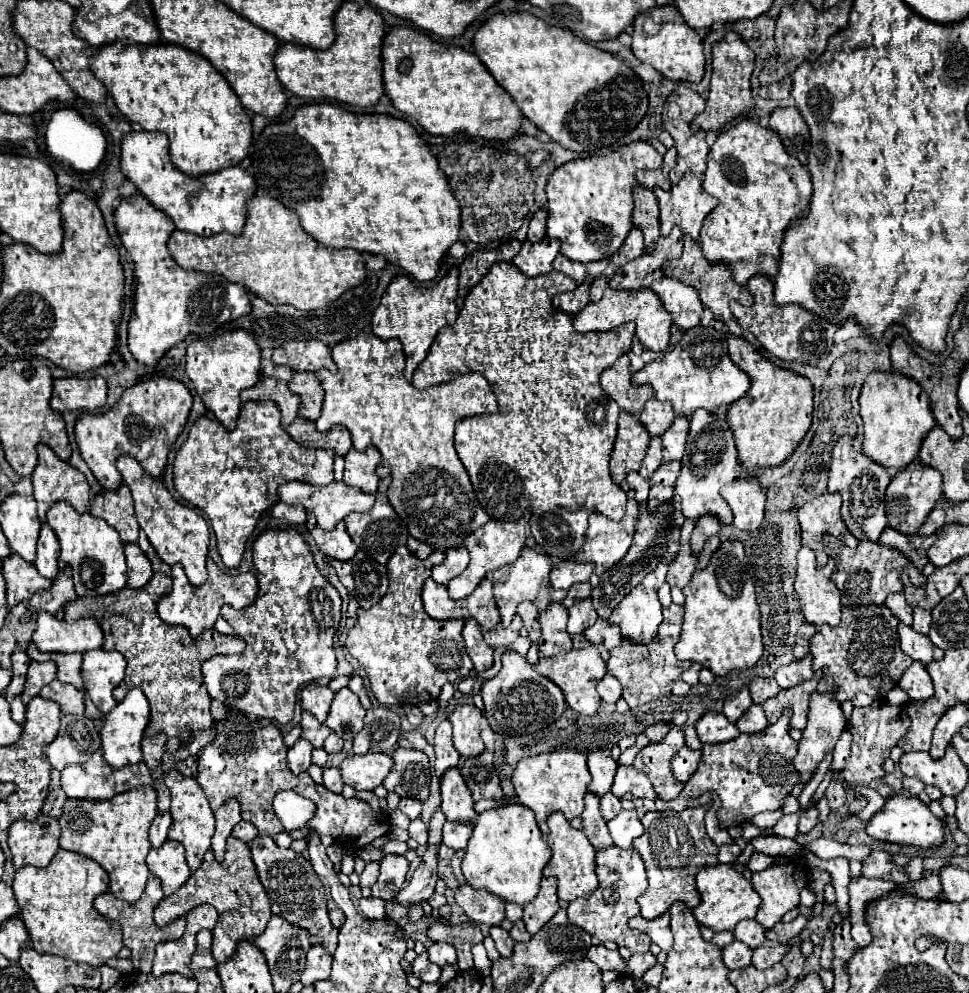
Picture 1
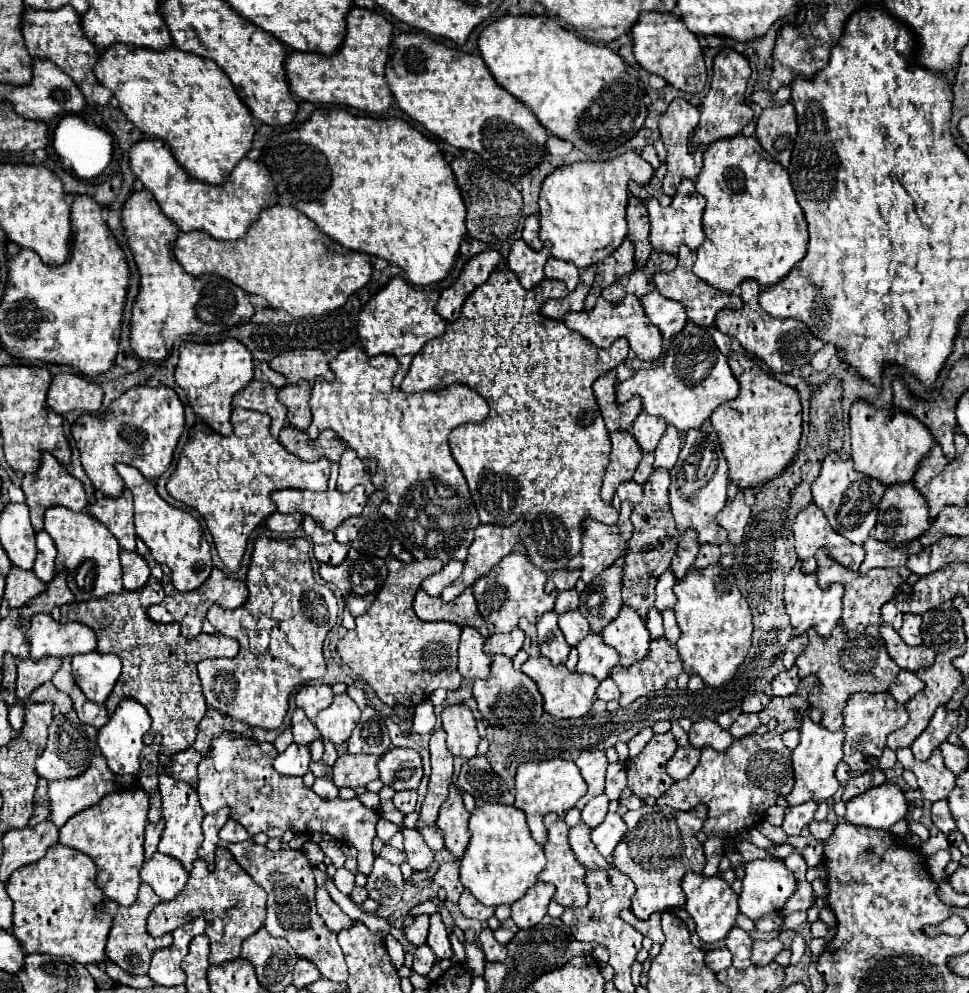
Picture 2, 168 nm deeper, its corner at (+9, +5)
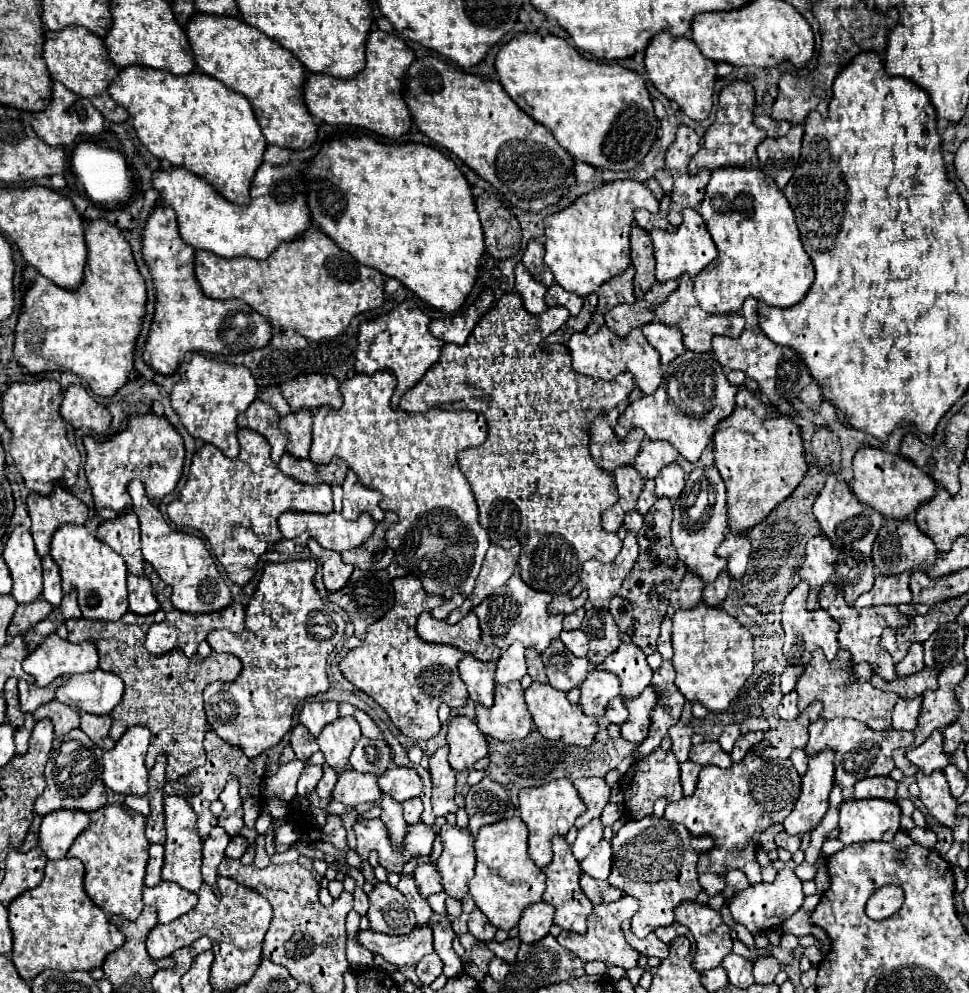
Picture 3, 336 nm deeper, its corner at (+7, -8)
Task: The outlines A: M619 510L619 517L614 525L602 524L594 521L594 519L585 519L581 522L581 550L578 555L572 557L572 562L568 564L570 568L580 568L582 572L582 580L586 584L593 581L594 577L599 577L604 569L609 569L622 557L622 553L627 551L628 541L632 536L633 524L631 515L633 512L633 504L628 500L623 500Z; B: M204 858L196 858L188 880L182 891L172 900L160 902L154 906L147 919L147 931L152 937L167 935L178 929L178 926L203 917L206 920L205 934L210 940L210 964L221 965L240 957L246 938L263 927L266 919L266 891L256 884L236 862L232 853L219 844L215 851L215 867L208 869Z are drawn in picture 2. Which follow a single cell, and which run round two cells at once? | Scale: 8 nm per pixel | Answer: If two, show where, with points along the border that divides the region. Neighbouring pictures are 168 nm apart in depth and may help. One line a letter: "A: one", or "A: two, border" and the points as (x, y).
A: one
B: one

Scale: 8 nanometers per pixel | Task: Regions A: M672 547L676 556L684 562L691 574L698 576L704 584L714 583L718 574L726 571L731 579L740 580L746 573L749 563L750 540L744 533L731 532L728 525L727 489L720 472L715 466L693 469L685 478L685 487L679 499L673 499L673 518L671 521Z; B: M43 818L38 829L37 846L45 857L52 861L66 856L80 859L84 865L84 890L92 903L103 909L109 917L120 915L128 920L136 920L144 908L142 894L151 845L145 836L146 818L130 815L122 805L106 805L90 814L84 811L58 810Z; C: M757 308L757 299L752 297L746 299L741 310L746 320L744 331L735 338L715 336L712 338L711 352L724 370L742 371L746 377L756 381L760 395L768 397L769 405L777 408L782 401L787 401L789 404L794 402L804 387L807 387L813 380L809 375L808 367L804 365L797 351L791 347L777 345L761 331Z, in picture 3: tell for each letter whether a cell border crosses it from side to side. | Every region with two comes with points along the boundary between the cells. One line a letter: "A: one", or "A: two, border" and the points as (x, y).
A: two, border (729, 530), (716, 549), (726, 562), (725, 570)
B: two, border (89, 814), (89, 822), (73, 840), (67, 855)
C: one

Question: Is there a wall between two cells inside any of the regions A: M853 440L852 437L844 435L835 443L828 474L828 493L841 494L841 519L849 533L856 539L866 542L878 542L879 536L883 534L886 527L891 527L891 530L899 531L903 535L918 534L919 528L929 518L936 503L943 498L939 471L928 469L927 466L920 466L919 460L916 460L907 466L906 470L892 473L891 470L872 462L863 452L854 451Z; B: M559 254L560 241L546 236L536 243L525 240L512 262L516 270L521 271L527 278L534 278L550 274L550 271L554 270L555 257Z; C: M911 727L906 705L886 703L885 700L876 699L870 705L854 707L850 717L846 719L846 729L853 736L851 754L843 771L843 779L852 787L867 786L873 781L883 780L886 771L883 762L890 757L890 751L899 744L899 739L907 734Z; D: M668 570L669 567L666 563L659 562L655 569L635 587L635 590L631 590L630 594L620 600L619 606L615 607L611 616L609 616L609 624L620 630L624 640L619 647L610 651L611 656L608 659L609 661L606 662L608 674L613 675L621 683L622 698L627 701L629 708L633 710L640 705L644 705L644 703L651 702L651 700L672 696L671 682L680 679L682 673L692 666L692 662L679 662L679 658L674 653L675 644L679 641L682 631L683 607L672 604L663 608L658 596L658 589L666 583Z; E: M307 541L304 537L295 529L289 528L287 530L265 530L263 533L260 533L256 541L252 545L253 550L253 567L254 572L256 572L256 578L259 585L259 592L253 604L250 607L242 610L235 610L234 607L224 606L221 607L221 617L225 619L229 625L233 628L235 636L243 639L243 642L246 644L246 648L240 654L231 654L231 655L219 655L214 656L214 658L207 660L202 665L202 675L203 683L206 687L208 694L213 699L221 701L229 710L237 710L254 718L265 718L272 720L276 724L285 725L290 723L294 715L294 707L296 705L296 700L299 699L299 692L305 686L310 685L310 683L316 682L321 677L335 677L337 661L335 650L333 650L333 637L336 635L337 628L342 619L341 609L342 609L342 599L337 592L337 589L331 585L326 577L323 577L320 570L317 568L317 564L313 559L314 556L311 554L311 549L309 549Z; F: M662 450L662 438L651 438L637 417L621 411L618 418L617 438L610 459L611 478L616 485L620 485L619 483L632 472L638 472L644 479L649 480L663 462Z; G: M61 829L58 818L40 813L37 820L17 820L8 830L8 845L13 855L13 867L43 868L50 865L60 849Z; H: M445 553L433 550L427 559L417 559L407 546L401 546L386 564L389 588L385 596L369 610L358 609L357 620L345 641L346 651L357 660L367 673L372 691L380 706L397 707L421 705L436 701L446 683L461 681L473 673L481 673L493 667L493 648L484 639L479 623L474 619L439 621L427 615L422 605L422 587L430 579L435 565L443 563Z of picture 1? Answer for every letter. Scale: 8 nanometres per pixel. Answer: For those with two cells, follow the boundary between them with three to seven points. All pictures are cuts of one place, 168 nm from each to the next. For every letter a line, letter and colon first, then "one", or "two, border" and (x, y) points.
A: two, border (893, 473), (886, 486), (883, 503), (888, 526)
B: one
C: one
D: two, border (664, 608), (661, 611), (661, 622), (651, 642), (642, 645), (624, 640)
E: one
F: two, border (652, 438), (649, 441), (638, 472)
G: one
H: two, border (465, 620), (461, 635), (463, 646), (472, 662), (473, 672)

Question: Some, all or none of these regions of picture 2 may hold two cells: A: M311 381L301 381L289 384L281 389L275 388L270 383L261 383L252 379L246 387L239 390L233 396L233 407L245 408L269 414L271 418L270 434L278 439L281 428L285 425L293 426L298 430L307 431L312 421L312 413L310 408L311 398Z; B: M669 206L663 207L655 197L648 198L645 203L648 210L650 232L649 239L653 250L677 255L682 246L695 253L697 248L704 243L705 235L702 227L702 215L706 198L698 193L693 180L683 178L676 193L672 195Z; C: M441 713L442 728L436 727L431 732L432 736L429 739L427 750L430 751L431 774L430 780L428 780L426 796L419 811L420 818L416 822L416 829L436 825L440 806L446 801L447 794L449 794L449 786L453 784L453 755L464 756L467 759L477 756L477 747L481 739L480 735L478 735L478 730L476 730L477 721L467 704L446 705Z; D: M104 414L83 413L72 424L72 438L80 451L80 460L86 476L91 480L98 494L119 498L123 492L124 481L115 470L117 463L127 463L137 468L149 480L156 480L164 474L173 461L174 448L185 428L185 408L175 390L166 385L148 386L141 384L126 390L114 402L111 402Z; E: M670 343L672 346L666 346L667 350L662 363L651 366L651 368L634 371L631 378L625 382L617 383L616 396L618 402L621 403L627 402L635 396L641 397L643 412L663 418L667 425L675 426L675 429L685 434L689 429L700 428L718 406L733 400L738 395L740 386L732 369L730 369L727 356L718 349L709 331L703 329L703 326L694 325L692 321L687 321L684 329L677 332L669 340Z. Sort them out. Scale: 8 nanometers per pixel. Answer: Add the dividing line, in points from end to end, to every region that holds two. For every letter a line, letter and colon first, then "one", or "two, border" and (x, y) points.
A: two, border (277, 389), (277, 399), (286, 408), (287, 424)
B: one
C: two, border (442, 726), (446, 735), (445, 743), (447, 750), (452, 755)
D: one
E: one

